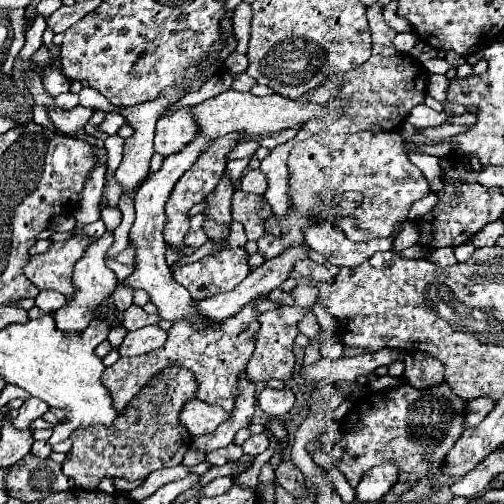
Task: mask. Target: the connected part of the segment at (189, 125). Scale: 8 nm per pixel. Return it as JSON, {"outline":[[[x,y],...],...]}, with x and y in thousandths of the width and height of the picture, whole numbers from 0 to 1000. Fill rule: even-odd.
{"outline":[[[359,212],[351,220],[339,220],[312,240],[308,260],[308,300],[319,308],[351,304],[375,284],[391,264],[391,240],[383,232],[387,212]]]}

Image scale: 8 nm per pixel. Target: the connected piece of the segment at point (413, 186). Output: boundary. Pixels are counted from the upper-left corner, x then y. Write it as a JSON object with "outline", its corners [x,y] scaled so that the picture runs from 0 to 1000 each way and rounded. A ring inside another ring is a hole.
{"outline":[[[653,260],[633,264],[589,284],[573,304],[569,327],[577,411],[569,427],[538,427],[558,462],[538,466],[526,458],[514,474],[514,498],[526,506],[526,514],[542,514],[565,494],[597,486],[605,478],[605,454],[641,438],[661,438],[661,446],[669,446],[696,478],[780,470],[788,446],[808,435],[815,407],[851,383],[843,347],[812,319],[804,272],[796,272],[788,260],[712,260],[696,268],[665,268]],[[645,375],[657,383],[712,379],[720,383],[720,403],[696,431],[661,431],[661,411],[649,411],[637,391]]]}

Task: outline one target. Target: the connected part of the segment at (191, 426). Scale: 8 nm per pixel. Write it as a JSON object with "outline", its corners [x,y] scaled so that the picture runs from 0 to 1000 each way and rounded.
{"outline":[[[395,792],[375,796],[359,819],[359,835],[367,839],[367,847],[383,867],[423,859],[423,851],[431,851],[450,831],[454,831],[454,819],[446,812],[403,800]]]}

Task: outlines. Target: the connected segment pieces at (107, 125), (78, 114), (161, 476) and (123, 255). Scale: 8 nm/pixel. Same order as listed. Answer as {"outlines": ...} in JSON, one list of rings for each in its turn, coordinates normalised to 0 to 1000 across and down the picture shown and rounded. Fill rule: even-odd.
{"outlines":[[[[224,220],[224,224],[212,224],[212,232],[208,232],[208,240],[196,248],[196,256],[200,256],[204,264],[212,264],[212,268],[228,268],[244,244],[248,244],[248,232],[244,232],[240,224]]],[[[153,208],[141,220],[113,216],[113,212],[97,216],[97,236],[113,252],[113,260],[121,260],[129,268],[145,268],[145,272],[157,268],[161,260],[169,260],[169,248],[177,244],[181,228],[185,228],[185,216],[161,212],[161,208]]],[[[347,923],[347,927],[335,927],[335,931],[315,931],[315,935],[304,935],[292,950],[284,950],[284,958],[268,970],[260,970],[252,982],[264,990],[264,994],[284,994],[288,986],[304,982],[315,966],[339,958],[339,954],[351,954],[351,950],[363,950],[371,946],[375,938],[375,927],[367,923]]],[[[256,478],[256,486],[252,486],[240,502],[232,502],[224,514],[236,518],[236,522],[244,522],[244,526],[260,526],[260,530],[268,530],[268,498],[272,498],[268,482]]]]}

